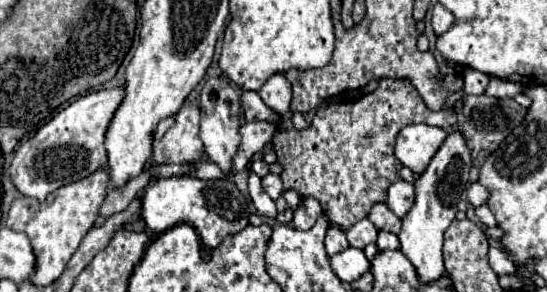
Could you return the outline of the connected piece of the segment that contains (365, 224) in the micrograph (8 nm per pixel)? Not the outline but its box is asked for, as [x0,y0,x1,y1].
[347,218,379,248]

